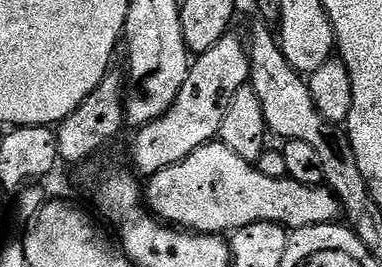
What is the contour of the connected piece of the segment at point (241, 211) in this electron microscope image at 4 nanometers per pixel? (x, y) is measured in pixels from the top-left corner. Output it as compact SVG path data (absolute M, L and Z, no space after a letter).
M220 141L205 143L184 161L149 176L144 203L163 223L200 235L225 236L257 223L281 223L287 229L315 227L335 222L337 215L343 214L342 204L329 187L300 185L289 177L268 177Z

